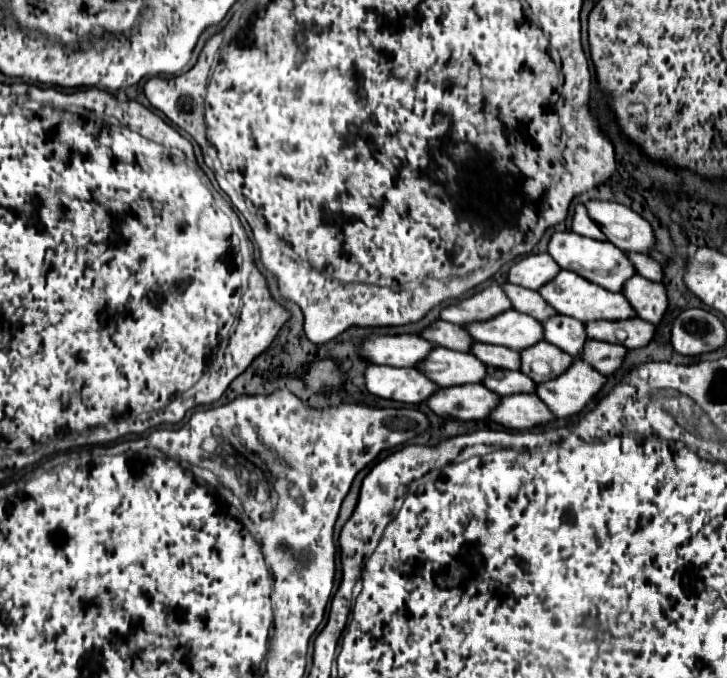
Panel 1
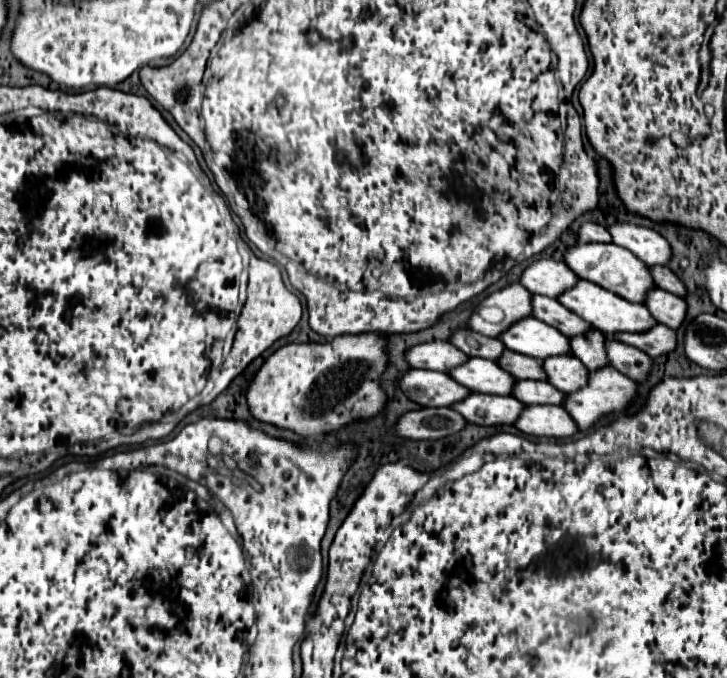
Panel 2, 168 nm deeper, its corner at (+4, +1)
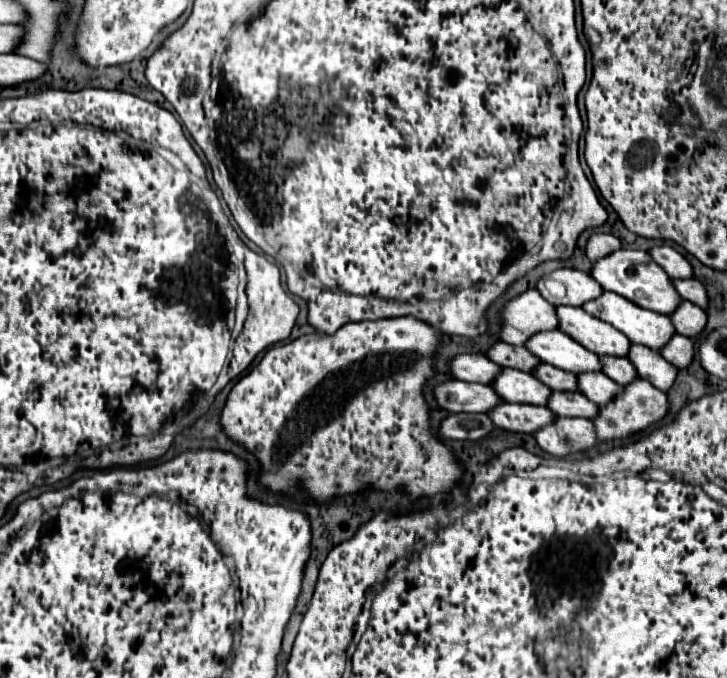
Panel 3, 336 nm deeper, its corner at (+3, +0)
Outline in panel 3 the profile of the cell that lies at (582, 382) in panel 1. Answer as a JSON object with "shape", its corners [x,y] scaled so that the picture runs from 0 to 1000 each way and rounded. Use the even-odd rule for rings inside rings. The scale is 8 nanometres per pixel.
{"shape":[[[879,558],[862,569],[857,569],[857,578],[854,584],[849,584],[840,596],[829,599],[821,611],[818,619],[818,631],[821,631],[821,643],[824,649],[829,652],[843,652],[843,649],[854,649],[854,646],[862,646],[868,640],[876,640],[898,625],[904,625],[906,619],[915,617],[920,605],[920,587],[915,578],[909,578],[906,572],[895,569],[890,560]]]}

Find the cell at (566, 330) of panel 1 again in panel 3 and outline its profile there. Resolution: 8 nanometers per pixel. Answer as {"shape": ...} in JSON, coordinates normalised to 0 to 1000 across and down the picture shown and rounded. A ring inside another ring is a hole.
{"shape":[[[827,525],[827,534],[829,534],[829,549],[840,560],[854,566],[854,569],[862,569],[862,566],[868,566],[871,560],[879,558],[876,546],[865,534],[865,528],[835,528],[835,525]]]}

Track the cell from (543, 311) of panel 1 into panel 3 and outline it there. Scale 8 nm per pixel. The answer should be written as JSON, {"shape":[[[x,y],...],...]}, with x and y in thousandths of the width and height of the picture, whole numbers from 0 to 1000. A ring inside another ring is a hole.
{"shape":[[[766,451],[769,487],[783,493],[807,516],[821,525],[862,525],[868,504],[860,493],[846,487],[840,478],[816,469],[802,454]]]}

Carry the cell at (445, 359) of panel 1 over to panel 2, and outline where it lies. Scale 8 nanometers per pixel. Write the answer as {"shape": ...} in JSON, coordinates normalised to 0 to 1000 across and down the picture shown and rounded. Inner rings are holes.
{"shape":[[[646,527],[641,535],[619,544],[616,553],[646,577],[677,583],[702,583],[702,568],[710,562],[693,544],[685,544],[680,532],[657,527]]]}

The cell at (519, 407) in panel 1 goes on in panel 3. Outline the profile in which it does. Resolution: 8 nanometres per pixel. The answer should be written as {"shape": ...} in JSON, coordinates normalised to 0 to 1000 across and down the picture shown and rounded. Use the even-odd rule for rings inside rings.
{"shape":[[[766,617],[733,643],[739,655],[763,676],[796,670],[821,655],[818,625],[807,617]]]}

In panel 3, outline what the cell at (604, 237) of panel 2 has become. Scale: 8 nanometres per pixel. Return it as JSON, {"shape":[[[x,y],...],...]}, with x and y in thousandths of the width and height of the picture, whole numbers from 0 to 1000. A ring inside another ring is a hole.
{"shape":[[[816,345],[807,357],[805,375],[813,386],[821,386],[824,381],[838,378],[849,369],[854,369],[854,357],[846,348],[840,348],[840,345]]]}

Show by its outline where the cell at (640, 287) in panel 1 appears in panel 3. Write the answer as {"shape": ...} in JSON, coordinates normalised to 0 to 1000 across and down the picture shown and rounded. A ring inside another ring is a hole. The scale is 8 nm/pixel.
{"shape":[[[937,445],[937,451],[923,463],[926,481],[934,493],[956,499],[967,490],[970,478],[972,478],[972,463],[970,457],[964,457],[961,451],[950,448],[950,445]]]}

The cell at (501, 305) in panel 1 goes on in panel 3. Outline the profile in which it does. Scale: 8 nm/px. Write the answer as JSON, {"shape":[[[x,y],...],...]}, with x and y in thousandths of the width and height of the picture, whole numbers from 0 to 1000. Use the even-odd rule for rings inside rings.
{"shape":[[[736,425],[706,440],[693,451],[689,469],[689,501],[708,510],[719,510],[733,493],[769,484],[763,451],[747,442]]]}

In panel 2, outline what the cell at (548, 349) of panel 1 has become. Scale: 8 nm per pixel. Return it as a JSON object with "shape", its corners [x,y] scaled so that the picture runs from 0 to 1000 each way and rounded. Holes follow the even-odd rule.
{"shape":[[[768,524],[751,527],[746,532],[746,544],[751,550],[751,562],[770,574],[773,580],[784,580],[784,574],[795,574],[801,562],[806,562],[809,544],[790,524]]]}

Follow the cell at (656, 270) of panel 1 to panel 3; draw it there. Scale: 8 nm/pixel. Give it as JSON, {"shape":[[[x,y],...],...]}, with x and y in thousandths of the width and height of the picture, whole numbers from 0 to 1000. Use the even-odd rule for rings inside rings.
{"shape":[[[950,410],[950,413],[926,413],[926,419],[928,419],[928,425],[931,425],[931,431],[937,434],[939,442],[948,442],[948,445],[964,451],[967,457],[972,457],[972,451],[975,451],[972,428],[961,413],[956,413],[956,410]]]}

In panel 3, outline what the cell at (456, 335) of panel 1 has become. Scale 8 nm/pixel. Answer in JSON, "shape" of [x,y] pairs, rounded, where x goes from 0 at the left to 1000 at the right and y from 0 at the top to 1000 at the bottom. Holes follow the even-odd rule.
{"shape":[[[684,504],[670,519],[670,528],[675,528],[678,534],[684,534],[692,543],[711,543],[711,546],[728,549],[728,552],[744,537],[744,531],[736,522],[730,522],[722,510],[703,510],[695,504]]]}

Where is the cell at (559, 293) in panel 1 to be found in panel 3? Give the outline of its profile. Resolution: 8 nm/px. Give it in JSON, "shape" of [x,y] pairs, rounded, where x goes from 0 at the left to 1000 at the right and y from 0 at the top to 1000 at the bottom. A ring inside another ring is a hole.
{"shape":[[[829,431],[829,437],[802,448],[802,457],[810,460],[813,466],[818,466],[818,469],[840,478],[840,481],[846,481],[871,507],[884,507],[884,510],[890,510],[895,516],[909,516],[923,501],[923,496],[928,493],[928,481],[926,481],[920,466],[904,463],[904,460],[895,460],[895,457],[887,457],[887,454],[879,454],[876,448],[871,448],[865,442],[857,442],[857,437],[851,437],[851,434]]]}

